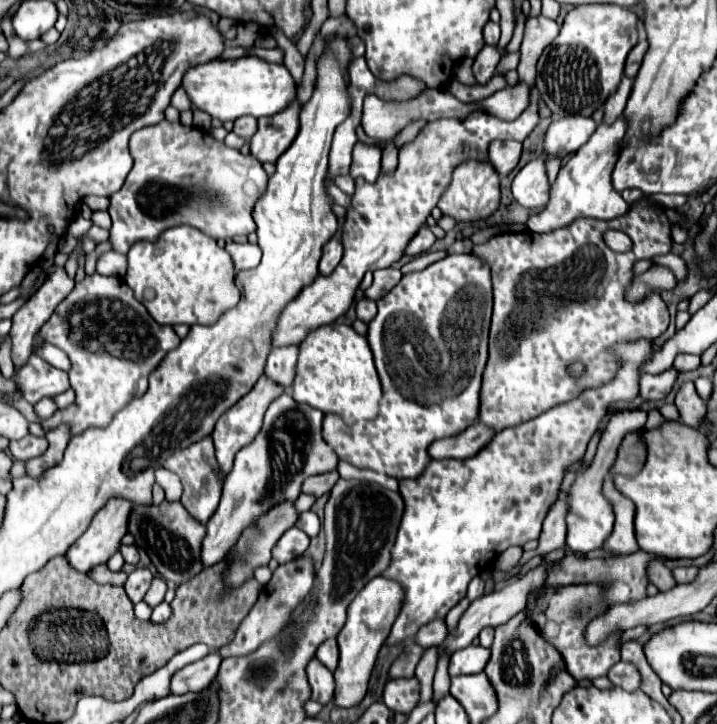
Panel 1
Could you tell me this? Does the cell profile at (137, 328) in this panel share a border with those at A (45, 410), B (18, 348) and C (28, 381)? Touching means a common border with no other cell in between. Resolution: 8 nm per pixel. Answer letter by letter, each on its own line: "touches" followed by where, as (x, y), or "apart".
A: touches (49, 417)
B: touches (57, 306)
C: touches (68, 379)

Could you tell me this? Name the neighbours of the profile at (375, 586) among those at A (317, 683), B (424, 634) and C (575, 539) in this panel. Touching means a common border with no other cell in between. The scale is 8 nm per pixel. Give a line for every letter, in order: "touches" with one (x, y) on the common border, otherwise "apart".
A: touches (334, 686)
B: apart
C: apart

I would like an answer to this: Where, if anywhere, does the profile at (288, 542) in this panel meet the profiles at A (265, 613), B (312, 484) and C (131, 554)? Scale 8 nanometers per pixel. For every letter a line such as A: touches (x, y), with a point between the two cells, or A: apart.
A: touches (291, 560)
B: apart
C: apart

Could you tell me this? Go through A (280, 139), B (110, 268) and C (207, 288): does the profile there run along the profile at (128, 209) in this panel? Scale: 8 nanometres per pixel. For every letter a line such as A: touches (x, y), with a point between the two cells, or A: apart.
A: touches (256, 158)
B: touches (119, 252)
C: touches (172, 227)

